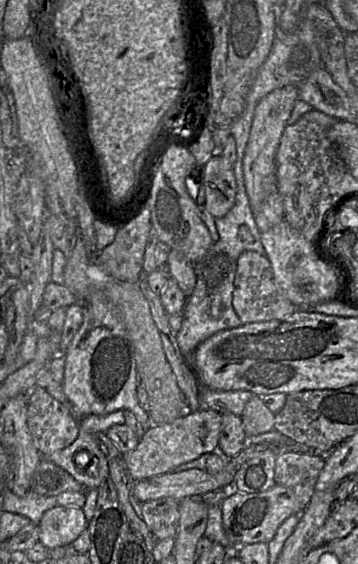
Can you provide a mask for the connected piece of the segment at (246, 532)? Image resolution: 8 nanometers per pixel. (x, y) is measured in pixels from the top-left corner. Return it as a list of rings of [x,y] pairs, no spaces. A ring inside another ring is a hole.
[[[277,484],[266,491],[257,493],[235,492],[224,498],[219,506],[222,512],[223,528],[232,547],[249,543],[268,543],[287,518],[299,513],[296,512],[296,499],[292,491]]]

